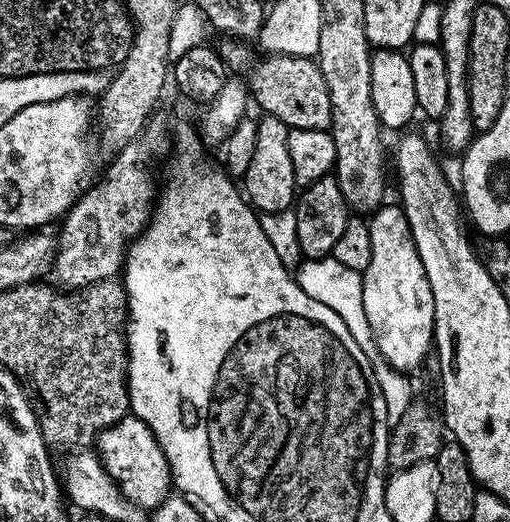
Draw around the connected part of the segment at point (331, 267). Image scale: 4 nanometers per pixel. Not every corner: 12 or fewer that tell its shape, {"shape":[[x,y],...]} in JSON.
{"shape":[[331,256],[297,266],[299,288],[347,324],[373,366],[387,424],[415,401],[404,373],[385,361],[363,312],[362,271]]}

